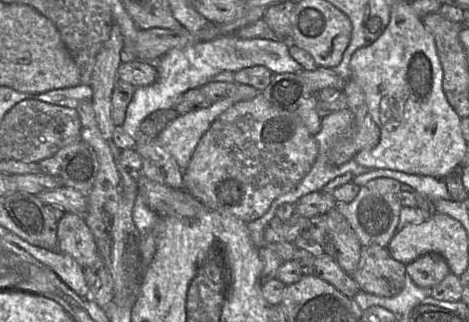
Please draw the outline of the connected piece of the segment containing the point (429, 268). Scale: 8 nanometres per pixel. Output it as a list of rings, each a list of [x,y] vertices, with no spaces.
[[[427,253],[406,265],[406,274],[419,287],[431,289],[449,273],[449,266],[443,256]]]

